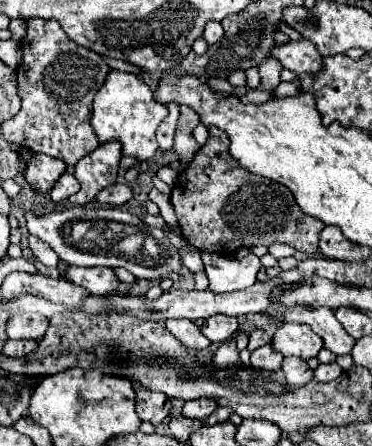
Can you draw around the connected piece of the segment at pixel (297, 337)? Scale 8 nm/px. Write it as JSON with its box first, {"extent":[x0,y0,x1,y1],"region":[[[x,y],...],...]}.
{"extent":[271,323,323,361],"region":[[[285,323],[279,327],[271,341],[273,349],[285,357],[301,357],[303,361],[315,357],[323,349],[323,341],[309,325]]]}

